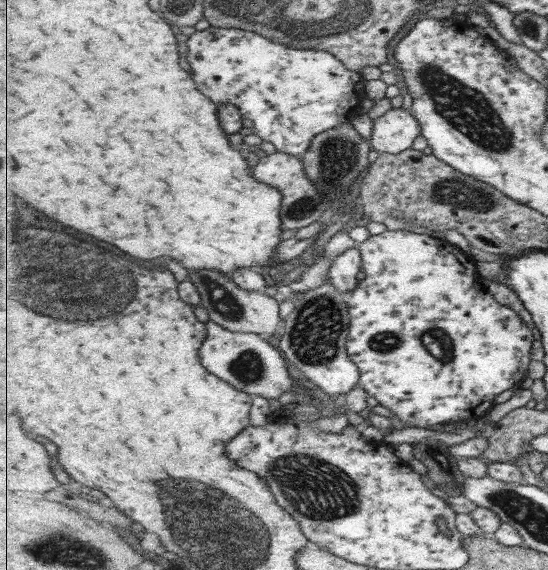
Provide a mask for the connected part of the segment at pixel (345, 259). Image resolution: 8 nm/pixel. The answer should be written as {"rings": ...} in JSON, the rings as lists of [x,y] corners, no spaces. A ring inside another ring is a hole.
{"rings":[[[359,244],[336,258],[330,268],[330,278],[337,285],[337,289],[341,290],[341,293],[348,294],[347,292],[355,291],[361,284],[357,276],[363,272],[363,269],[363,253]]]}

